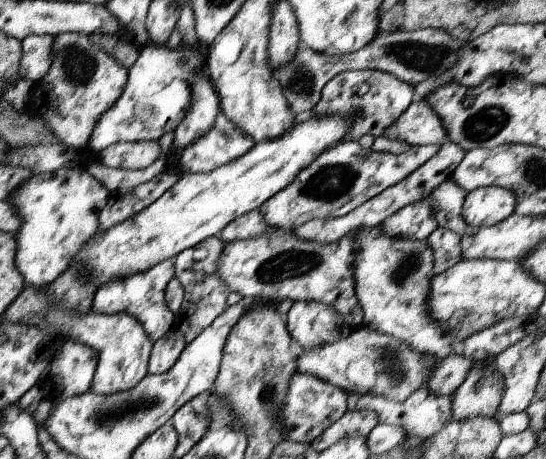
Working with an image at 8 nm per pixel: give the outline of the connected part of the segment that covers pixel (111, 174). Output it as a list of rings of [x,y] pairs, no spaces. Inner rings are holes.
[[[160,156],[151,166],[143,170],[113,168],[97,164],[97,162],[93,162],[87,170],[91,176],[94,176],[111,192],[127,191],[139,186],[139,184],[145,184],[145,182],[149,182],[158,174],[164,172],[166,170],[165,166],[167,166],[167,160],[165,160],[165,156]]]

